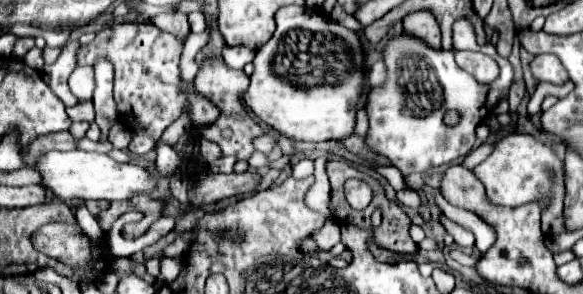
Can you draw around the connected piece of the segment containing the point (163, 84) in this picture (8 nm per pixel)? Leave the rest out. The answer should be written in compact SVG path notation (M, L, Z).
M122 23L112 25L96 33L96 39L78 51L78 65L94 65L98 57L108 57L114 65L114 99L118 103L120 115L136 119L144 125L142 133L134 133L134 139L128 147L132 155L146 155L152 151L152 141L164 133L164 129L176 121L184 107L190 101L192 125L210 125L218 117L218 109L196 93L190 83L188 91L184 91L180 81L180 61L182 43L170 35L160 31L156 25L142 23Z

